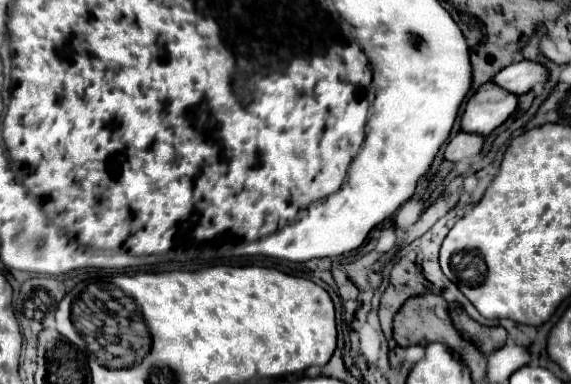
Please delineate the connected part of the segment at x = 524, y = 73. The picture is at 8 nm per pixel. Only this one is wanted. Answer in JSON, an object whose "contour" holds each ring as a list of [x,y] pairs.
{"contour":[[[523,60],[519,64],[511,64],[495,76],[495,84],[505,88],[511,94],[525,94],[535,84],[543,84],[547,80],[547,70],[541,64]]]}

